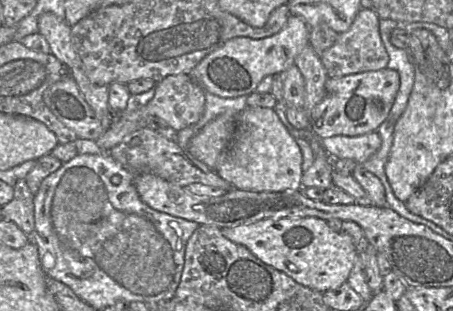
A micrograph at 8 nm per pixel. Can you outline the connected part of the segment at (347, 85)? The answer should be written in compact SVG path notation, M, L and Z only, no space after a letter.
M388 68L328 78L325 96L312 110L309 127L319 139L335 135L357 136L376 131L388 116L399 86L399 73Z

